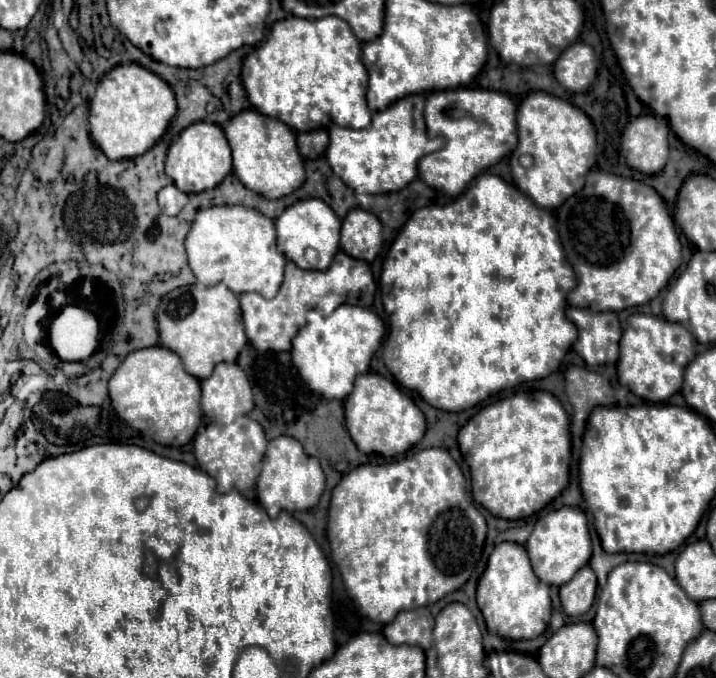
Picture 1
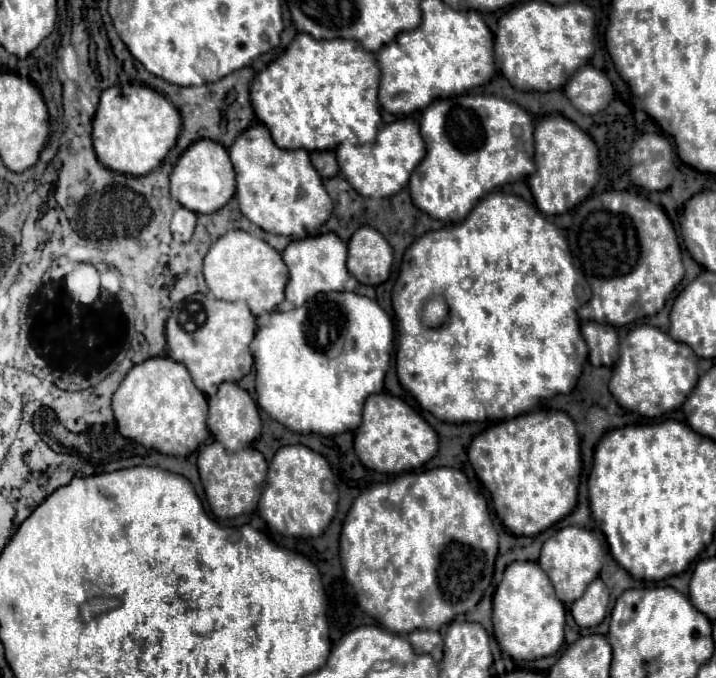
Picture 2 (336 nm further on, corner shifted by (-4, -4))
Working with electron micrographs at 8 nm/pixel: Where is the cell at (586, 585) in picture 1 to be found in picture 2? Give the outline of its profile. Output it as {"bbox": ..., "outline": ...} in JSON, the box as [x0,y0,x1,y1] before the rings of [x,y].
{"bbox":[571,577,609,627],"outline":[[[597,577],[595,581],[589,583],[583,597],[579,597],[571,605],[571,615],[579,627],[593,627],[605,619],[607,605],[609,605],[609,589]]]}

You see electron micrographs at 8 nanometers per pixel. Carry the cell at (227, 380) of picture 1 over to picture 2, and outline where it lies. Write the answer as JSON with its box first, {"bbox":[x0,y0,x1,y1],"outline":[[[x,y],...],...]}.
{"bbox":[207,383,261,451],"outline":[[[223,383],[219,387],[219,391],[213,397],[209,397],[207,427],[209,427],[211,435],[217,441],[221,441],[223,447],[227,447],[227,451],[243,449],[243,447],[251,445],[261,433],[259,409],[257,409],[255,401],[251,399],[251,395],[245,389],[241,389],[237,383]]]}

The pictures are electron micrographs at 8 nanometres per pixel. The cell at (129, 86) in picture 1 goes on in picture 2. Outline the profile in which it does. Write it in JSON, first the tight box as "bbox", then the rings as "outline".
{"bbox":[93,83,181,175],"outline":[[[141,83],[115,85],[101,93],[93,119],[93,147],[97,159],[107,169],[129,175],[147,175],[175,145],[179,129],[181,115],[165,95]]]}

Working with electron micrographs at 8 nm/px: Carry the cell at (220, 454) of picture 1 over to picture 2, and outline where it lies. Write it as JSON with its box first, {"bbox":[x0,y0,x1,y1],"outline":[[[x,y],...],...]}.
{"bbox":[197,441,267,519],"outline":[[[213,441],[199,449],[197,467],[199,467],[201,483],[205,487],[207,503],[215,517],[231,519],[241,513],[251,513],[257,509],[261,489],[263,489],[263,483],[267,477],[267,461],[261,451],[257,451],[253,447],[245,447],[235,453],[229,453],[223,449],[223,445],[219,441]]]}

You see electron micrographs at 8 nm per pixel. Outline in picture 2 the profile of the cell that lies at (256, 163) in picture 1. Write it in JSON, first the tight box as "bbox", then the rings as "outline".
{"bbox":[229,123,331,239],"outline":[[[263,123],[247,127],[229,149],[231,163],[237,173],[235,199],[239,201],[241,213],[257,227],[303,239],[315,235],[321,223],[331,213],[331,197],[327,195],[319,173],[311,167],[309,153],[303,149],[281,149],[271,139],[271,133]]]}

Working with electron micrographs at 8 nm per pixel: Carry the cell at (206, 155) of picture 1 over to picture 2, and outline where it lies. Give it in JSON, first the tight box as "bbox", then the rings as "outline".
{"bbox":[171,139,235,213],"outline":[[[199,139],[189,145],[171,173],[171,197],[195,213],[215,213],[233,197],[233,193],[235,171],[231,167],[227,149],[211,139]]]}

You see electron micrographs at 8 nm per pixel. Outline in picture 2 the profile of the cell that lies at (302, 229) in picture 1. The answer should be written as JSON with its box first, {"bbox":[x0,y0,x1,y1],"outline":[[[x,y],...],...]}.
{"bbox":[283,233,351,307],"outline":[[[325,233],[317,237],[307,237],[291,241],[283,251],[283,261],[289,269],[289,283],[285,289],[287,305],[301,307],[305,301],[313,299],[319,293],[327,291],[345,291],[347,281],[351,279],[345,261],[347,261],[347,243],[341,241],[335,233]]]}

